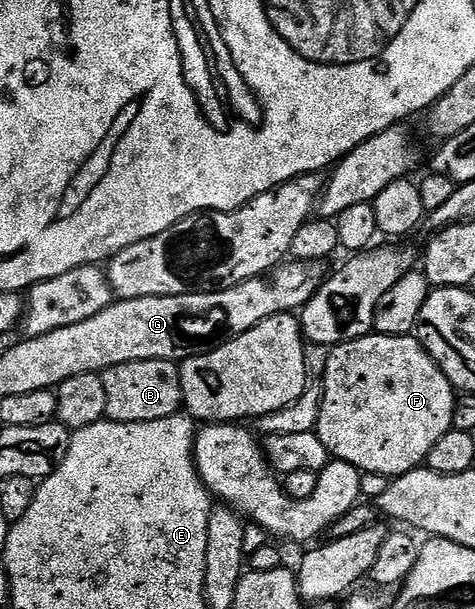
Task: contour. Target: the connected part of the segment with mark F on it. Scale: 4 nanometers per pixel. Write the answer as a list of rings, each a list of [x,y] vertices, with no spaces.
[[[369,334],[359,336],[357,340],[348,340],[344,344],[335,345],[329,354],[329,361],[326,362],[322,379],[322,393],[320,413],[314,429],[316,437],[322,442],[322,446],[326,446],[329,457],[350,462],[350,466],[354,466],[361,474],[369,472],[370,474],[395,478],[407,472],[412,472],[427,461],[430,450],[434,450],[434,442],[438,442],[438,438],[442,438],[442,434],[453,431],[452,418],[458,397],[457,389],[452,387],[451,382],[446,378],[446,374],[442,374],[442,370],[433,362],[430,354],[421,346],[415,335],[382,336]]]

